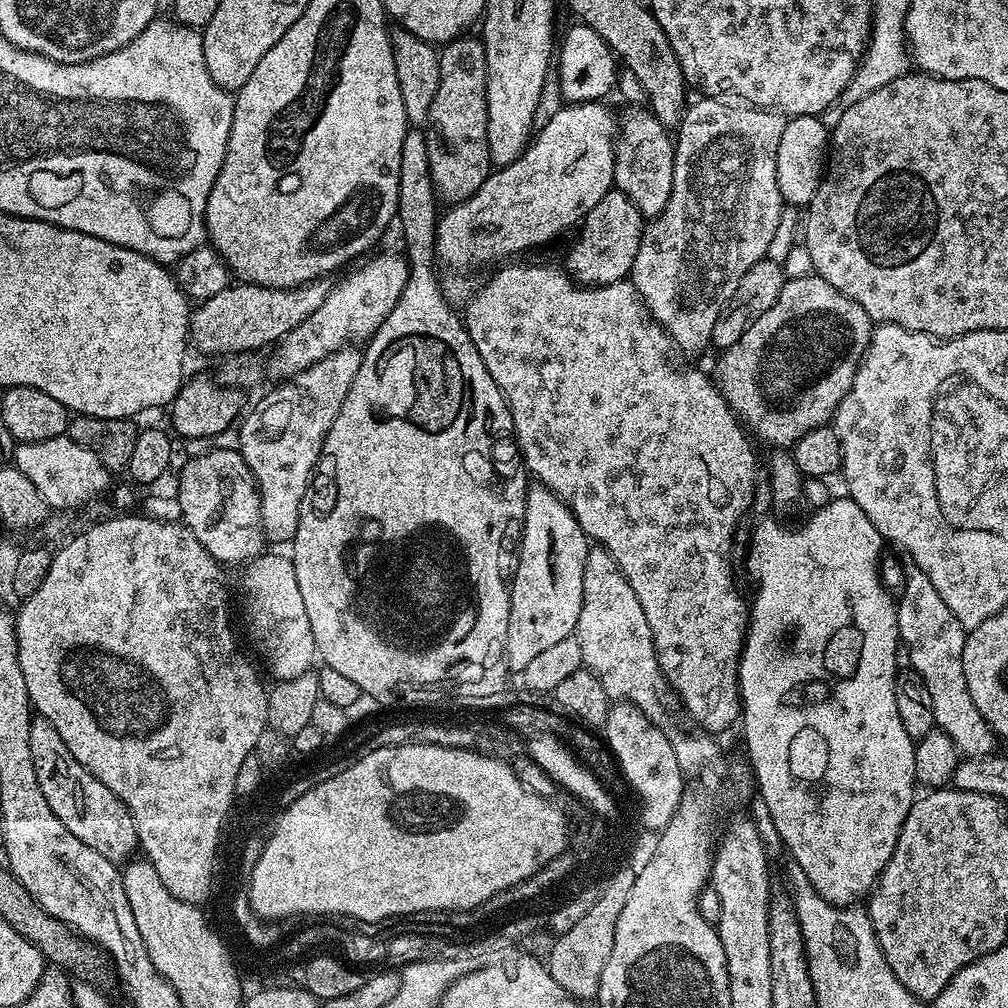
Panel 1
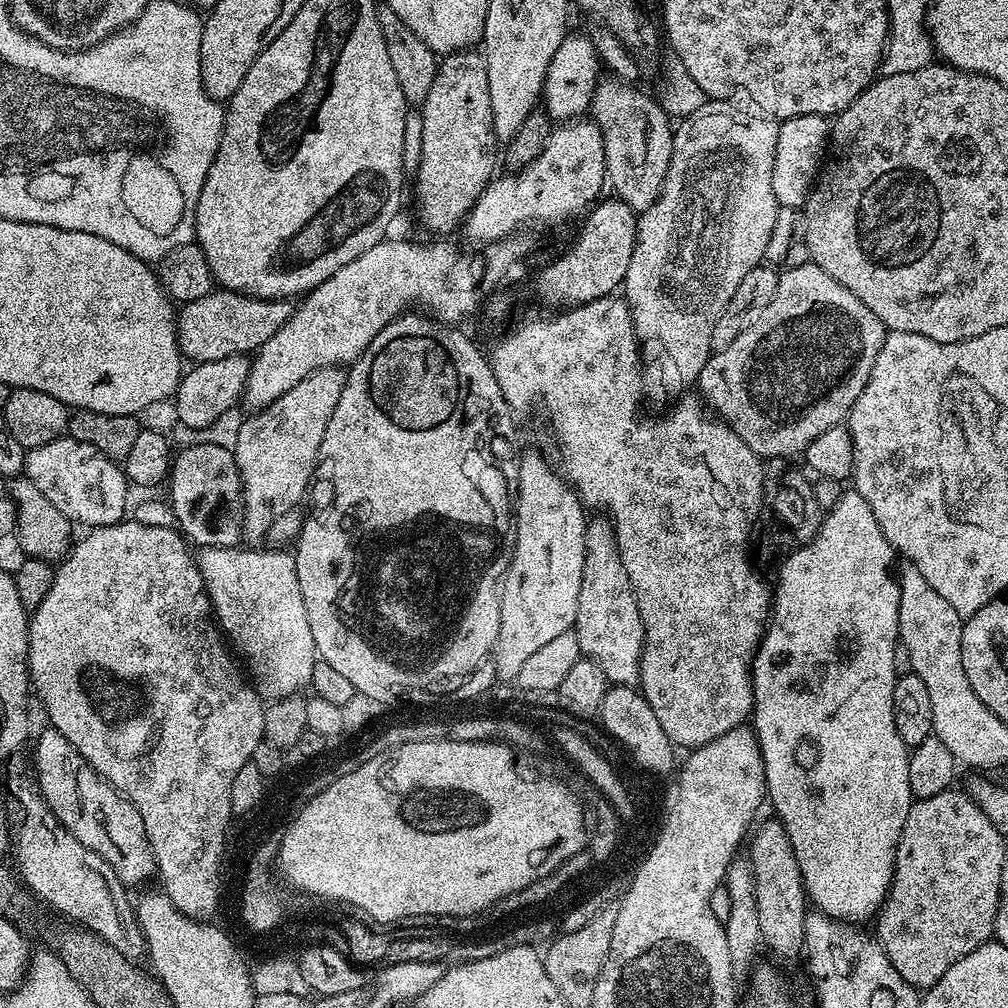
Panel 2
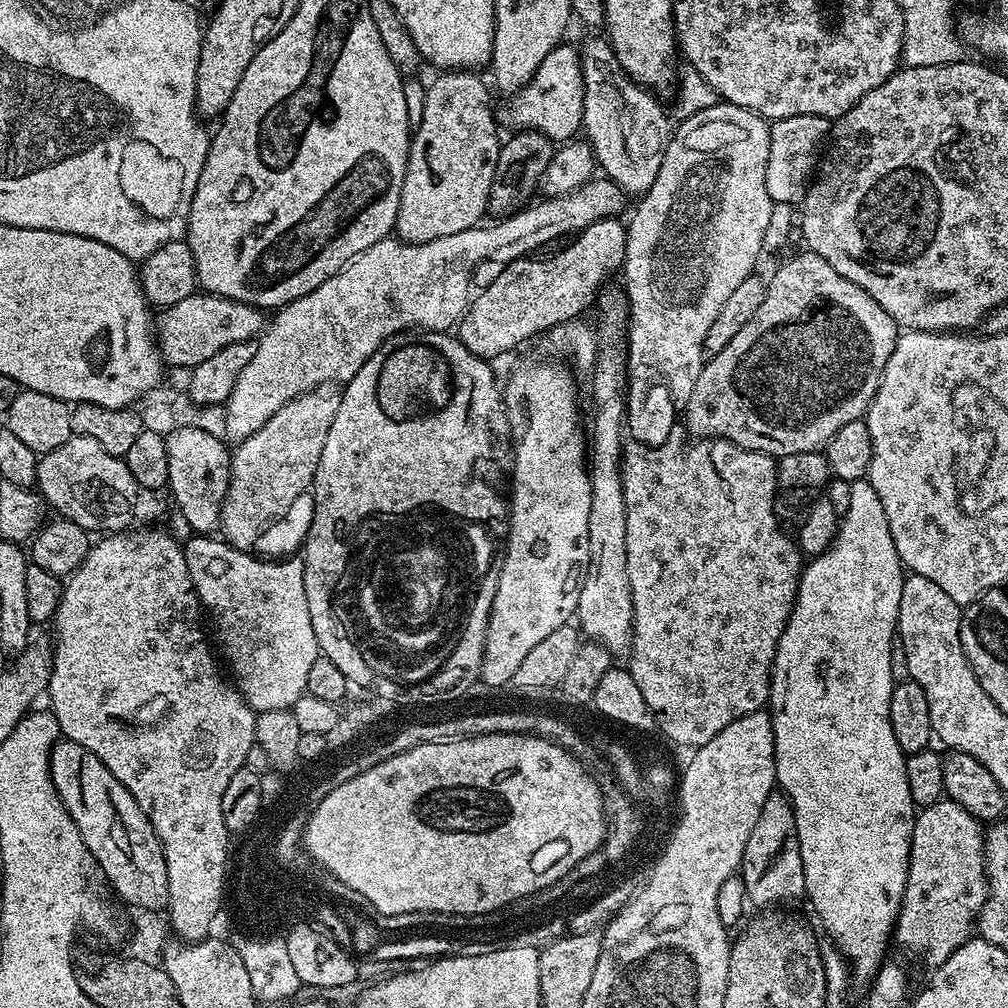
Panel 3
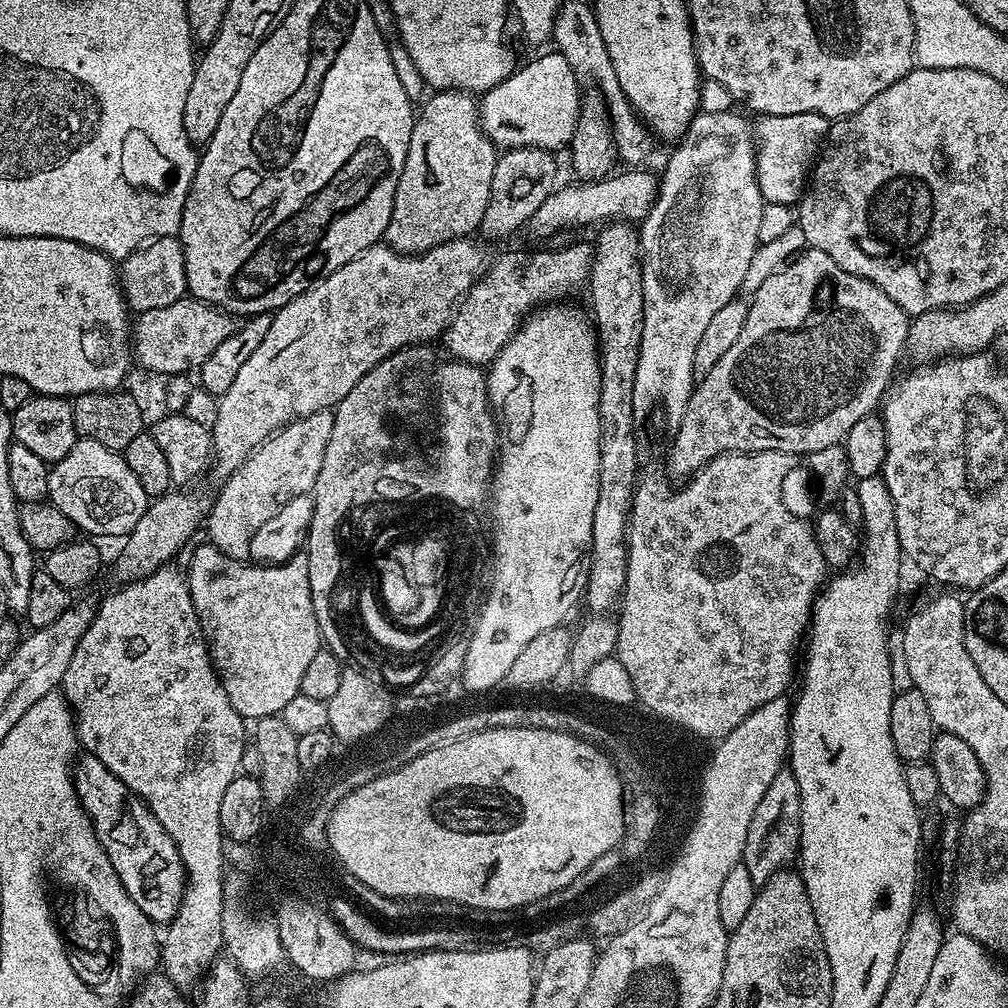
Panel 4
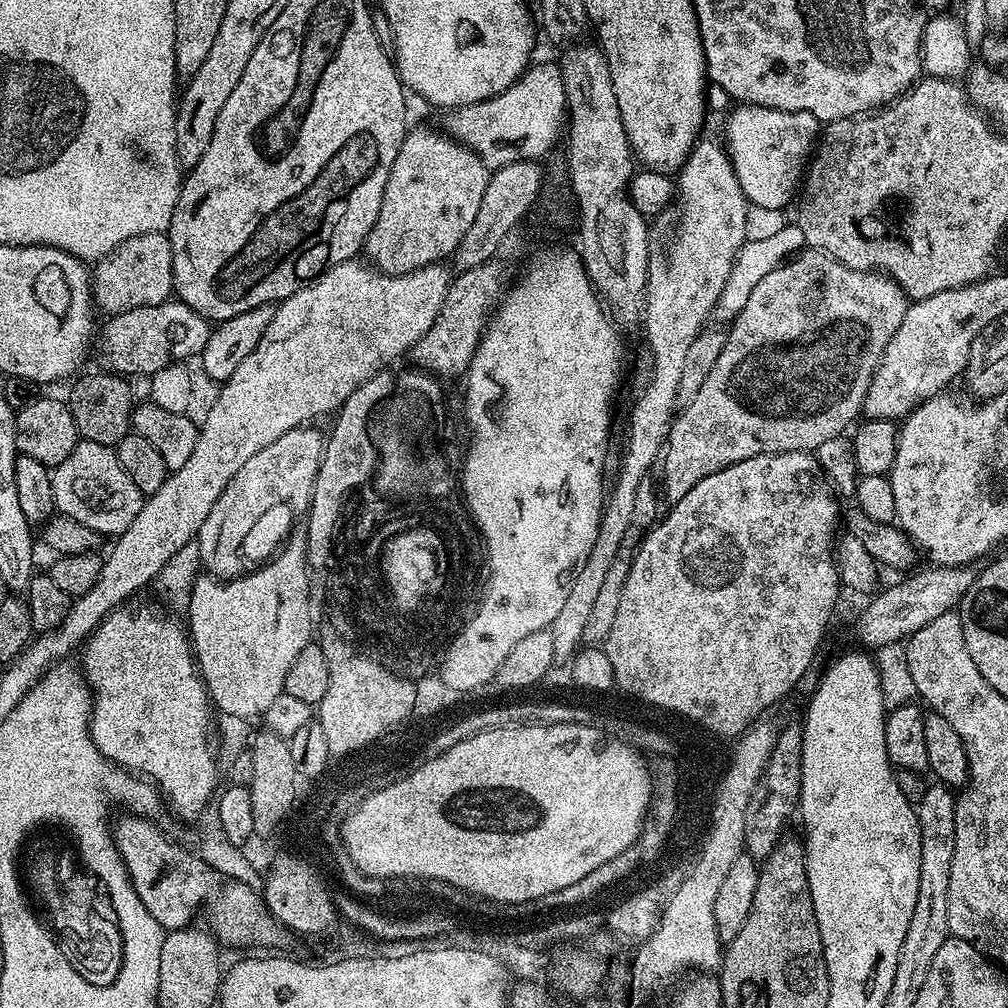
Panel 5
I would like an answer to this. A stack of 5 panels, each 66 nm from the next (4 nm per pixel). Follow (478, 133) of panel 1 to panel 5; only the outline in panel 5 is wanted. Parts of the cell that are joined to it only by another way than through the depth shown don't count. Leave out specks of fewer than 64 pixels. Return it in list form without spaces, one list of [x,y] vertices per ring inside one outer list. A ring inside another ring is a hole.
[[[413,127],[404,136],[398,158],[394,158],[394,166],[390,166],[382,210],[378,210],[378,218],[368,235],[366,253],[369,256],[367,259],[375,267],[391,276],[401,276],[447,261],[465,237],[466,230],[473,225],[474,218],[478,215],[478,206],[482,206],[482,194],[486,194],[490,169],[467,144],[461,144],[443,131],[440,132],[435,132],[432,128]]]

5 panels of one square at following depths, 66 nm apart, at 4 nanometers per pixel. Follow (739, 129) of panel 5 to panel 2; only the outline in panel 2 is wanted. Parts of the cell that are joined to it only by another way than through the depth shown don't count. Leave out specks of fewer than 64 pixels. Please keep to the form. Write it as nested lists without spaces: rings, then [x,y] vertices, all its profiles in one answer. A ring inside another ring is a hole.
[[[795,116],[783,121],[778,130],[778,150],[774,158],[774,198],[781,209],[803,209],[808,193],[822,168],[830,144],[830,124],[822,116]]]

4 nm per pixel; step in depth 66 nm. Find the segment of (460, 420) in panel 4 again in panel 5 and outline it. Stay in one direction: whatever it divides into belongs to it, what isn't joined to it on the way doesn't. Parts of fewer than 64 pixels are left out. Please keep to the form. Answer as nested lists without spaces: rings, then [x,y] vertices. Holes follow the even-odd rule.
[[[380,371],[375,372],[362,386],[346,398],[346,402],[335,413],[336,425],[332,433],[327,433],[324,446],[324,458],[320,462],[320,469],[314,482],[312,503],[306,509],[306,523],[308,526],[308,560],[324,560],[324,552],[328,552],[328,532],[332,532],[332,520],[336,520],[336,508],[340,508],[340,496],[352,488],[352,484],[360,484],[366,480],[368,468],[372,468],[372,444],[368,444],[368,436],[364,436],[364,412],[376,404],[376,396],[384,396],[388,392],[388,376]]]

